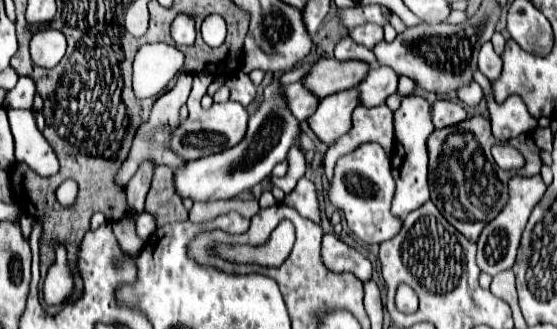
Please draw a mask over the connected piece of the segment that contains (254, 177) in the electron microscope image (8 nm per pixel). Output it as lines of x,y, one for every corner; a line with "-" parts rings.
275,78
269,86
265,86
257,112
249,118
249,128
245,140
231,150
221,154
211,154
193,162
187,162
181,168
175,168
175,186
181,198
193,200
223,200
235,198
243,190
253,188
267,176
271,170
287,158
289,148
299,136
299,120
291,114
287,100
283,98
283,84

